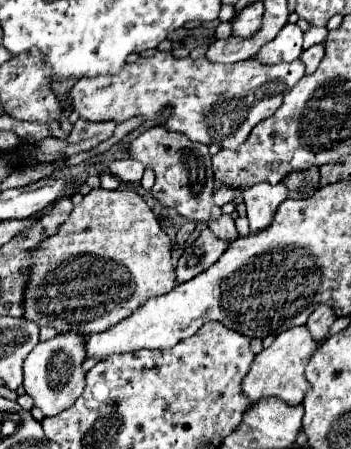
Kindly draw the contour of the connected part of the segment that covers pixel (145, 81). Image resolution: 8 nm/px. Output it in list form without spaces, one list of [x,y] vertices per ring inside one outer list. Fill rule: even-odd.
[[[157,52],[153,58],[139,58],[135,64],[127,64],[121,74],[115,78],[83,78],[77,82],[71,92],[71,108],[79,114],[79,118],[93,120],[93,122],[105,122],[115,120],[123,122],[131,116],[145,116],[147,120],[155,120],[159,110],[169,108],[171,116],[165,122],[165,128],[173,132],[181,132],[189,136],[189,140],[203,142],[207,146],[217,148],[229,148],[235,150],[239,144],[243,144],[253,130],[255,124],[275,114],[275,110],[283,102],[283,94],[291,90],[305,74],[305,64],[301,60],[291,64],[277,64],[277,66],[265,66],[257,60],[243,60],[235,62],[225,68],[225,64],[209,64],[207,58],[173,58],[169,52]]]

